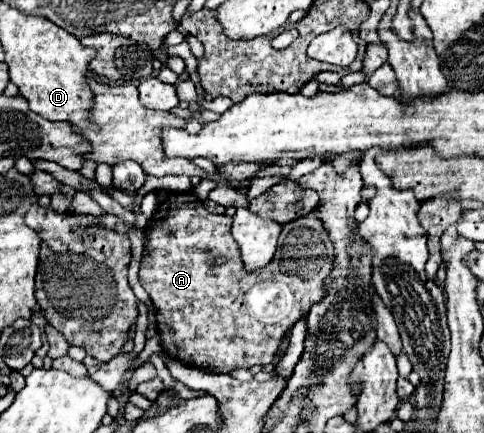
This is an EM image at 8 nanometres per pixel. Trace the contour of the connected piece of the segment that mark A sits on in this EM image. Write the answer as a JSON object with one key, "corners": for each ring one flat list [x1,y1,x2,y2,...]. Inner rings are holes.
{"corners":[[173,193,165,203,159,203,147,225,147,255,141,261,139,281,157,309,157,329,161,333,163,351,191,367,209,367,215,373,271,363,285,333,299,319,307,317,309,309,325,297,325,285,335,263,335,245,317,215,319,207,297,221,281,225,277,253,271,263,247,271,239,245,231,235,231,219,227,215,209,213,201,199,191,193],[161,209,169,209,165,223,161,223]]}

